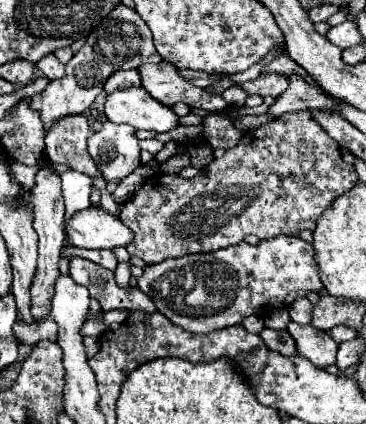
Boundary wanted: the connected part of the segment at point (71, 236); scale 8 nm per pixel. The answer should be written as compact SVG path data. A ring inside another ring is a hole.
M89 206L65 222L65 248L109 248L127 246L131 232L127 226L105 212L103 208Z

